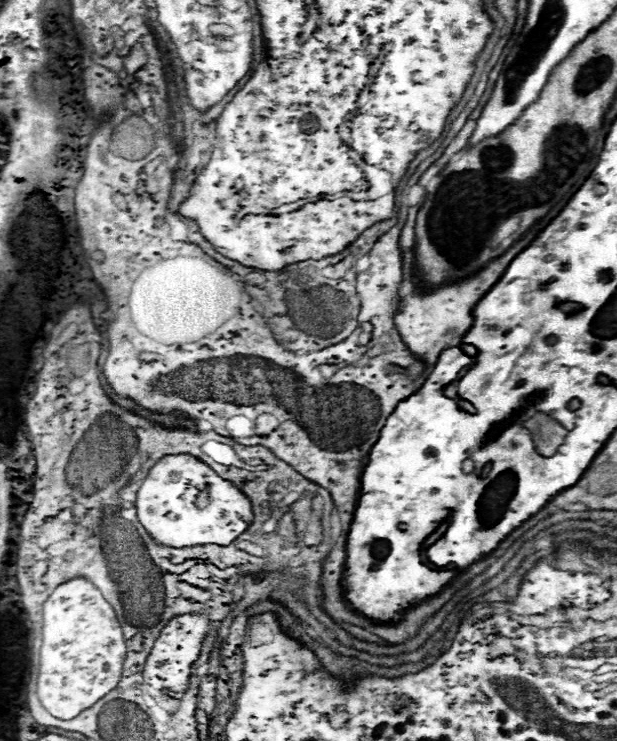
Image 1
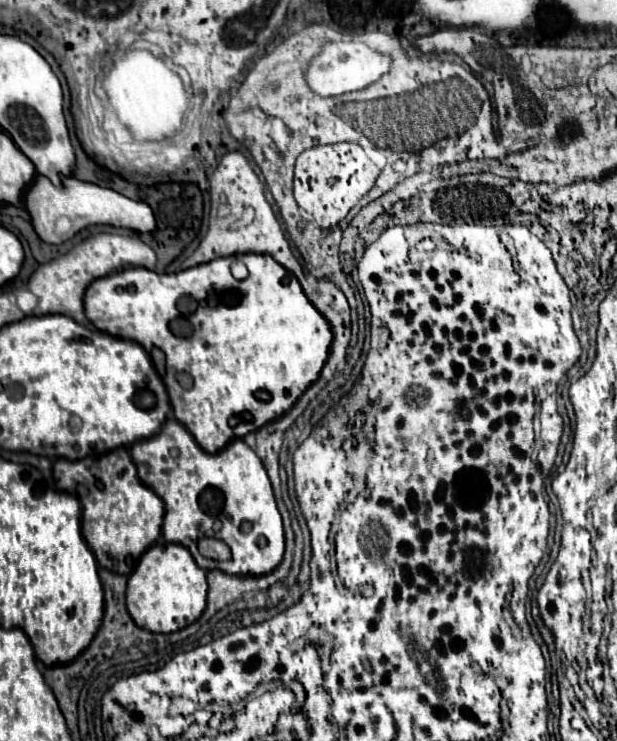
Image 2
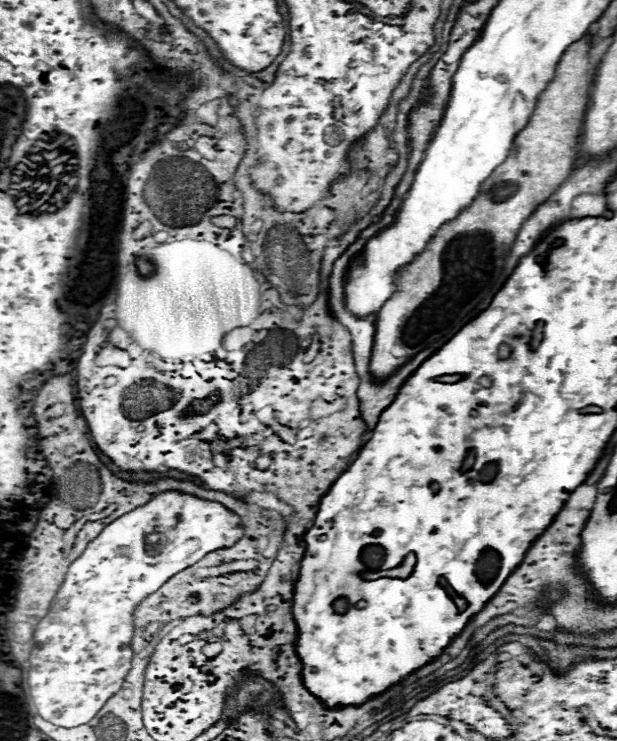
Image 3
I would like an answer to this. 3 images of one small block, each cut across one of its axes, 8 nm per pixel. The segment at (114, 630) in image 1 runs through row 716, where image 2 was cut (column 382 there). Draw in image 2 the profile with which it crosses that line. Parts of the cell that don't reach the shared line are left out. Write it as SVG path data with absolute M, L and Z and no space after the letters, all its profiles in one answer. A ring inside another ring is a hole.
M330 42L324 46L322 54L318 54L306 74L306 80L310 84L310 88L328 98L328 96L338 96L344 92L352 92L352 90L360 90L372 82L376 82L382 74L386 74L390 68L390 58L376 54L374 50L370 50L364 44L356 44L356 42Z

